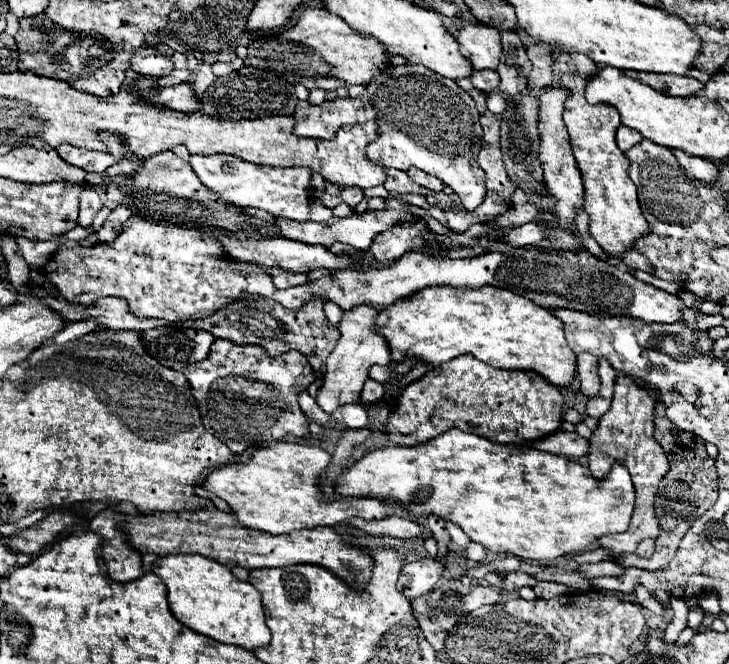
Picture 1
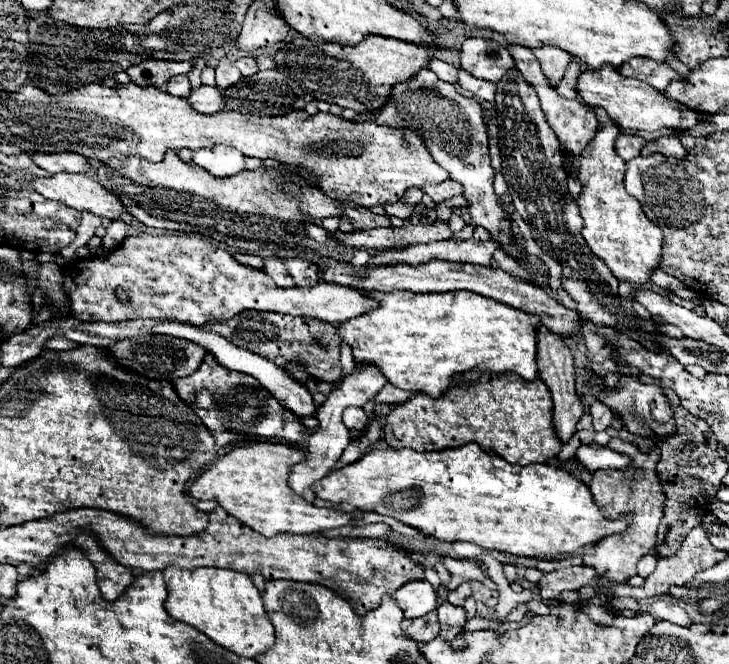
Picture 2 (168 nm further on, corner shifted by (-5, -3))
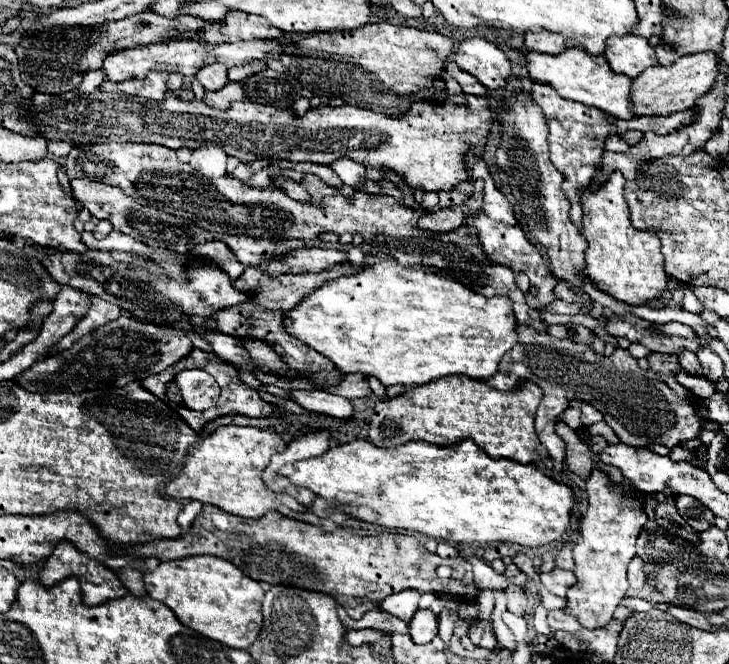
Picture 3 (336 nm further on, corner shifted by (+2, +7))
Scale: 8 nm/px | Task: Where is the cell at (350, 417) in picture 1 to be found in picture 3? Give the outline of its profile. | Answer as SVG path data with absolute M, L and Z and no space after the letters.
M289 390L287 396L309 412L329 414L335 418L349 418L353 414L353 406L347 398L325 390Z

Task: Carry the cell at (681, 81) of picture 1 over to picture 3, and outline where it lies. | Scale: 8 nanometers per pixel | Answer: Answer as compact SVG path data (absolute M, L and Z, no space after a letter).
M635 34L609 38L603 56L613 72L625 74L629 78L639 76L649 66L657 66L653 46L645 38Z

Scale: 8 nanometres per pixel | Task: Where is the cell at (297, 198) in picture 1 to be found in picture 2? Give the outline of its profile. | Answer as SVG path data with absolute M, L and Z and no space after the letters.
M222 144L196 150L192 160L214 178L228 178L246 170L246 156L242 152L236 152L236 148Z

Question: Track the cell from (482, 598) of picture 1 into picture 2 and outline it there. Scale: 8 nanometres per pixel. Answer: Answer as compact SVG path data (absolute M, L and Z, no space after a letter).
M442 602L438 610L438 620L442 624L442 632L440 636L444 640L452 640L460 630L462 626L466 624L466 610L464 606L454 606L450 602Z

